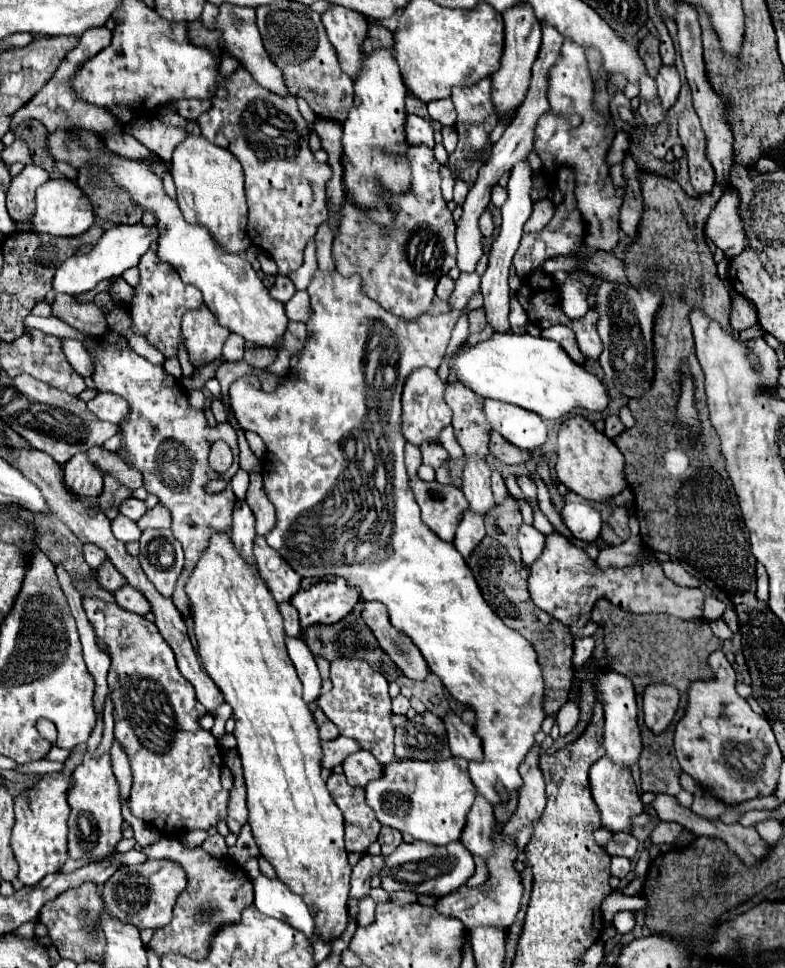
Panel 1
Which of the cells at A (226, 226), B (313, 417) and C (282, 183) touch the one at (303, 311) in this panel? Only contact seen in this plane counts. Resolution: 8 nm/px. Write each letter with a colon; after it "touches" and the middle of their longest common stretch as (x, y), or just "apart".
A: apart
B: touches (309, 305)
C: apart

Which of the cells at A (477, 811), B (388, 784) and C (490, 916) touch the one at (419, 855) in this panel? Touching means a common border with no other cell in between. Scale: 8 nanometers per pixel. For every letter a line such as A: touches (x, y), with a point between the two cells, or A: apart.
A: touches (465, 848)
B: touches (435, 844)
C: touches (452, 891)

